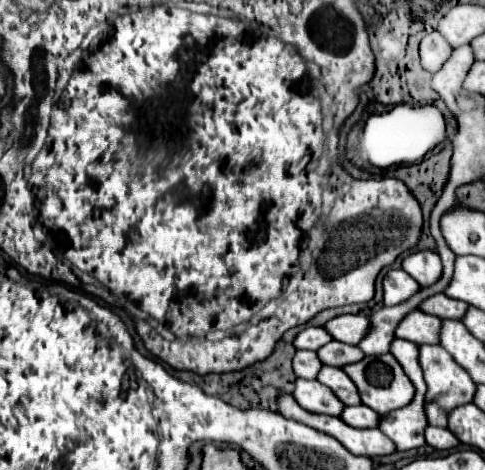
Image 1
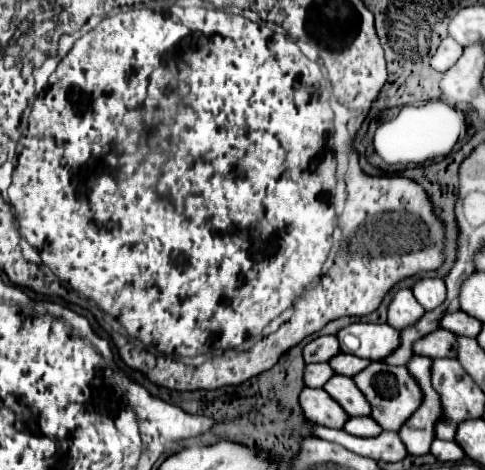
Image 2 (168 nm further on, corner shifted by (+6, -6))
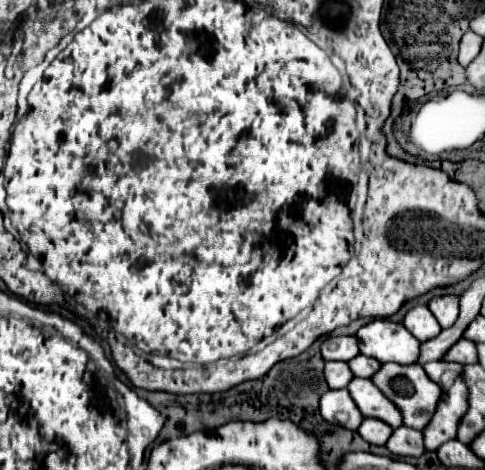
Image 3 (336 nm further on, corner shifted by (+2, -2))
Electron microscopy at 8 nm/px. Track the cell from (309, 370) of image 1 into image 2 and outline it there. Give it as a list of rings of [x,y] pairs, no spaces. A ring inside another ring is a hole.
[[[309,363],[303,373],[303,381],[307,387],[323,387],[327,379],[335,375],[327,363]]]

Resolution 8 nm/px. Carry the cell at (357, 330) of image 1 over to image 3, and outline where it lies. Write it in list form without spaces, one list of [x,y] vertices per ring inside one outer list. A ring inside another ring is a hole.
[[[375,319],[357,331],[363,355],[379,363],[413,365],[419,359],[421,343],[401,325],[389,319]]]

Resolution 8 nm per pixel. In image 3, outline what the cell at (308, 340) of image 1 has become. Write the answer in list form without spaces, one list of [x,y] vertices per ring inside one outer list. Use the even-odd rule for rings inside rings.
[[[329,337],[321,345],[321,355],[325,355],[325,361],[351,361],[359,353],[357,337]]]

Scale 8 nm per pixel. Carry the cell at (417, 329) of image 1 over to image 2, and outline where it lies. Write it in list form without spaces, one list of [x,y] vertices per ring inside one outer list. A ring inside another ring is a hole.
[[[435,329],[435,331],[427,333],[425,337],[421,337],[413,343],[413,353],[425,355],[425,357],[431,357],[431,359],[455,357],[453,355],[453,339],[455,339],[455,335],[451,331]]]

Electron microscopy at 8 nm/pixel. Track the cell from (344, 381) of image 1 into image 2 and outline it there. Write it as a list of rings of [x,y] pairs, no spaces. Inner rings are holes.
[[[333,375],[323,389],[345,409],[349,417],[355,415],[369,415],[369,403],[365,403],[365,395],[357,391],[357,385],[351,377],[345,375]]]

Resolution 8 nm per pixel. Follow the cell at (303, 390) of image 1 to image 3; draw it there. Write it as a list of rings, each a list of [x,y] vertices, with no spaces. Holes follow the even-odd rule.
[[[347,389],[327,391],[323,395],[321,397],[321,415],[325,421],[341,425],[341,427],[351,429],[351,431],[357,431],[365,419],[361,415],[361,411],[357,409],[357,405]]]

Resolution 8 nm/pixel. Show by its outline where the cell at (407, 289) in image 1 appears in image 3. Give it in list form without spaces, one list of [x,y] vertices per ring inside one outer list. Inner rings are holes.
[[[417,305],[413,307],[407,315],[403,325],[419,339],[419,341],[429,341],[435,339],[437,333],[441,331],[437,319],[433,317],[433,313],[425,307],[425,305]]]

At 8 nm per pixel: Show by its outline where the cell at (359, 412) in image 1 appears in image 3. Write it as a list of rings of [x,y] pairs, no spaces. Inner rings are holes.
[[[363,419],[359,427],[359,435],[371,445],[385,445],[391,433],[393,433],[393,427],[385,425],[385,421],[379,421],[379,419]]]

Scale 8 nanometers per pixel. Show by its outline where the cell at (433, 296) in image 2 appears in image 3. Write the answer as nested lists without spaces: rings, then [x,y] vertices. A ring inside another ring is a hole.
[[[455,295],[435,297],[435,299],[431,299],[429,309],[431,309],[431,313],[435,315],[435,319],[439,321],[439,325],[441,325],[443,329],[447,329],[447,327],[451,327],[451,325],[457,321],[457,317],[459,317],[459,297],[455,297]]]

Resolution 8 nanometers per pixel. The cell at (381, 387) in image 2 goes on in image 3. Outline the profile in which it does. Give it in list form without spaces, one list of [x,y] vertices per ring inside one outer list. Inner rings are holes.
[[[385,363],[381,367],[381,371],[377,371],[377,375],[373,375],[371,381],[381,389],[381,393],[385,397],[389,397],[401,409],[403,423],[407,427],[413,427],[413,429],[419,429],[419,431],[423,431],[429,425],[429,421],[431,421],[431,417],[437,409],[437,403],[441,399],[441,393],[443,393],[441,387],[427,377],[427,373],[423,371],[421,365],[401,367],[397,363]]]

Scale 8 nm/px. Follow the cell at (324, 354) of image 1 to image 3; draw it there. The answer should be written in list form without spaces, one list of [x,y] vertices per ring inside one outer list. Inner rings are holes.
[[[357,355],[357,359],[351,359],[349,361],[349,367],[351,367],[351,371],[353,371],[355,377],[371,379],[381,369],[381,363],[377,363],[377,359],[373,359],[373,357]]]

